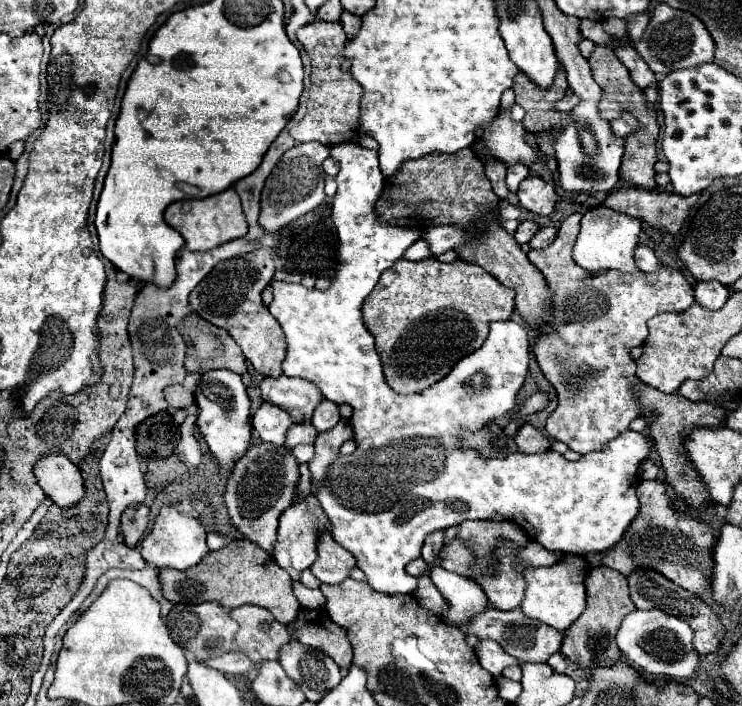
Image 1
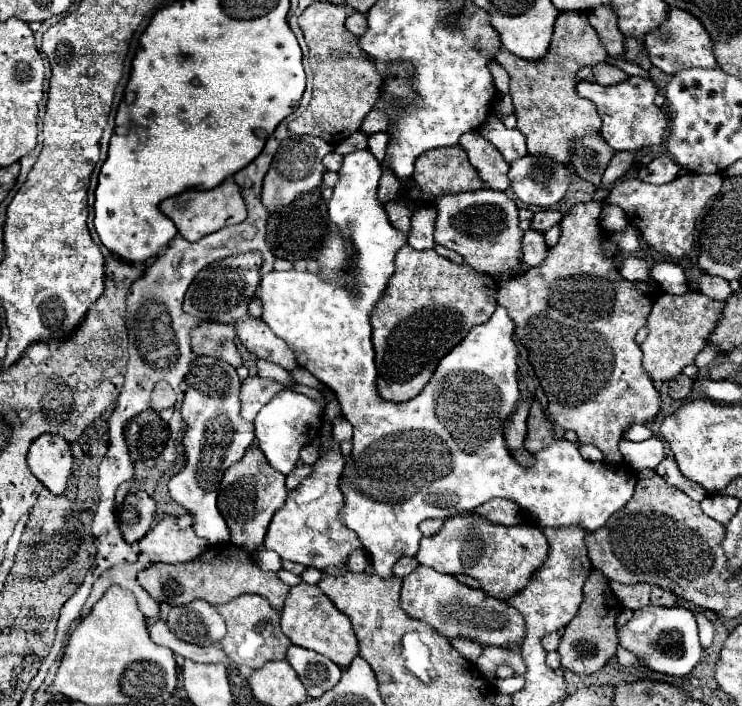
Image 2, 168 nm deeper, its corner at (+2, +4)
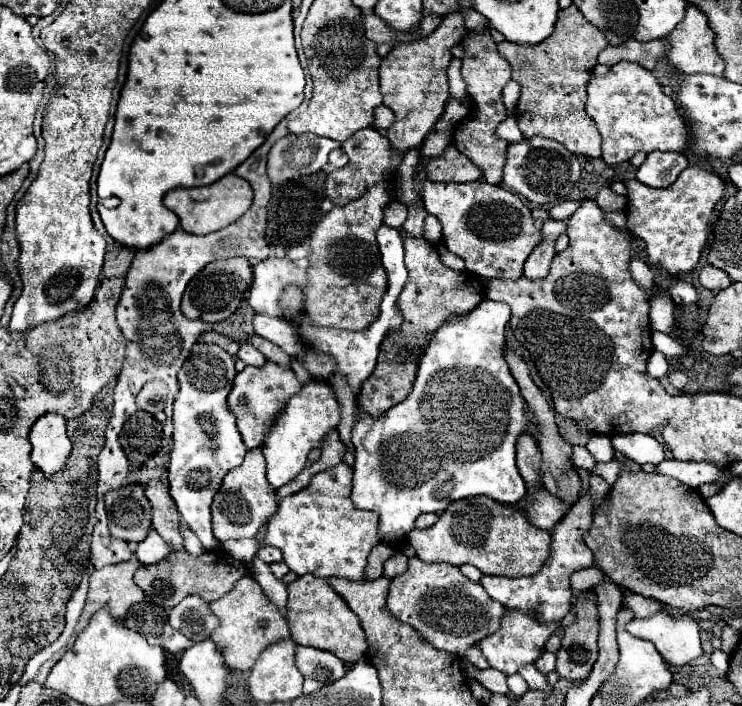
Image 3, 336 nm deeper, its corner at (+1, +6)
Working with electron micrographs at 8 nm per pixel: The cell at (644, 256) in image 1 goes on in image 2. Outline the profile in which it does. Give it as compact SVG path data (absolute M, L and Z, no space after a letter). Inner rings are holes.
M655 261L651 267L651 279L655 279L671 295L685 295L689 291L683 269L673 261Z

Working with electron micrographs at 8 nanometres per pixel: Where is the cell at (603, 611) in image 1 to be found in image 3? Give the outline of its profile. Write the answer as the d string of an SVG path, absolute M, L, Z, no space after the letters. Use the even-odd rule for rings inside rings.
M592 591L580 593L574 609L576 609L576 617L570 623L572 627L566 627L562 647L556 653L558 655L556 673L568 681L584 681L588 677L588 673L592 671L592 665L598 657L598 645L596 645L596 641L598 641L598 607L594 601L594 593Z

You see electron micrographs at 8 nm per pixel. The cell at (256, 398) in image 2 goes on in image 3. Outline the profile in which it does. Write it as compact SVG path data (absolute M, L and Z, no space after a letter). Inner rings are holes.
M266 361L266 365L262 367L246 367L244 371L236 373L232 391L228 395L228 409L232 409L232 413L236 415L238 431L248 449L262 447L266 427L282 415L288 399L296 395L300 389L302 389L302 383L298 381L296 373L290 367L284 367L272 361Z

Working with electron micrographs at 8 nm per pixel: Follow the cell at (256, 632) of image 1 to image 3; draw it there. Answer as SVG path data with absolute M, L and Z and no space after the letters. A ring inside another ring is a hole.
M250 575L242 577L230 593L222 595L218 601L212 601L210 609L220 621L218 629L214 629L212 633L212 641L218 645L230 669L238 671L252 669L252 665L268 645L276 643L278 639L286 639L290 635L284 615L278 613L274 605L270 605L262 587Z

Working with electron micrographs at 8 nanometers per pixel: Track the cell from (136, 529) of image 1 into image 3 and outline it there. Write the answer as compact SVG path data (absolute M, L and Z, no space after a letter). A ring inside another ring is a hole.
M134 483L106 493L110 533L122 541L140 543L152 525L152 505L144 495L144 485Z

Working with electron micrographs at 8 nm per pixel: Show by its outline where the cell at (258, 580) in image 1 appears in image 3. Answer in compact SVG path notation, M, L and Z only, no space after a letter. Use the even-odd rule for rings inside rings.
M224 549L204 553L200 557L176 551L176 553L170 553L170 557L162 559L160 563L142 565L136 571L134 581L144 591L148 601L154 601L156 605L162 605L164 609L172 609L188 595L200 595L206 603L216 601L224 593L228 593L236 585L236 581L242 579L244 575L248 575L246 565L240 561L234 561Z

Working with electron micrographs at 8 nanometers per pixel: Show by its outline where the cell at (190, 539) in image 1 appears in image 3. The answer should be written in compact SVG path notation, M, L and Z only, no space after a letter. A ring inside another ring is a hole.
M150 529L146 539L142 543L138 543L138 549L134 555L142 565L152 565L152 563L158 563L164 557L168 557L170 551L172 551L170 545L158 533L154 533L154 529Z

